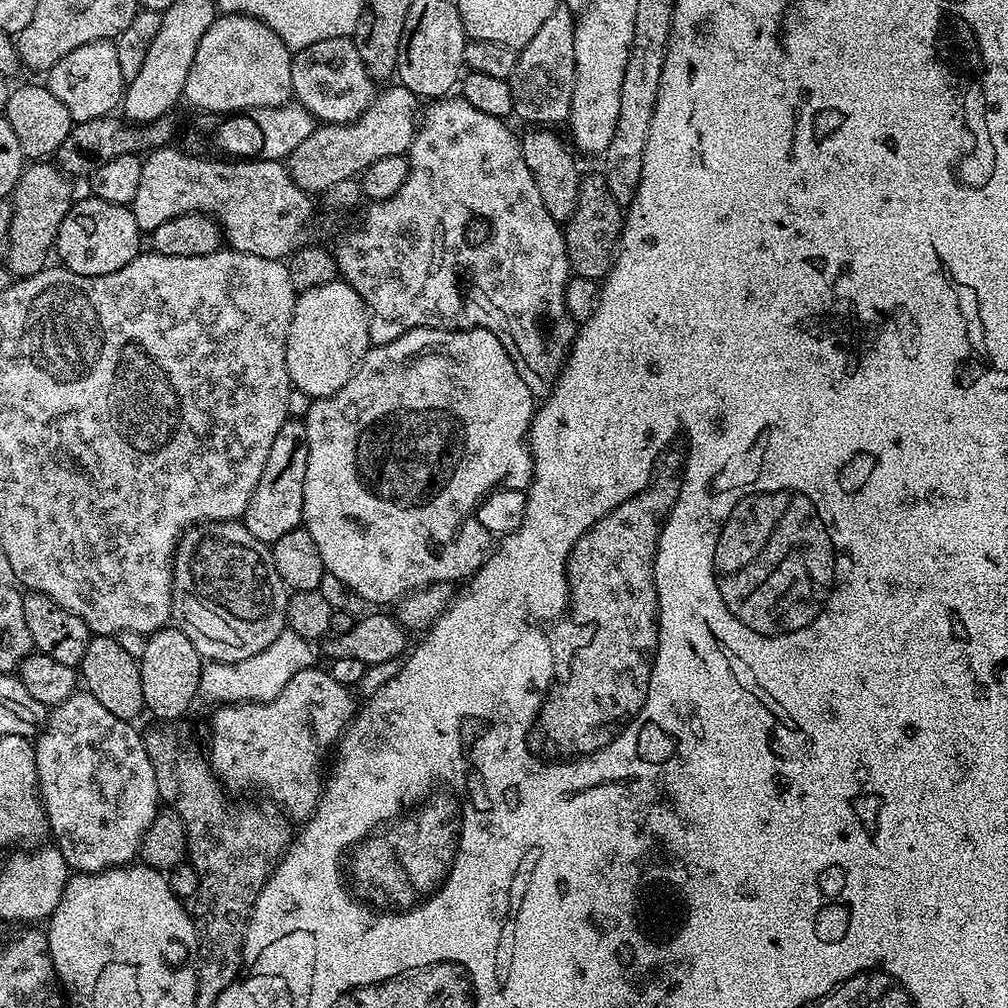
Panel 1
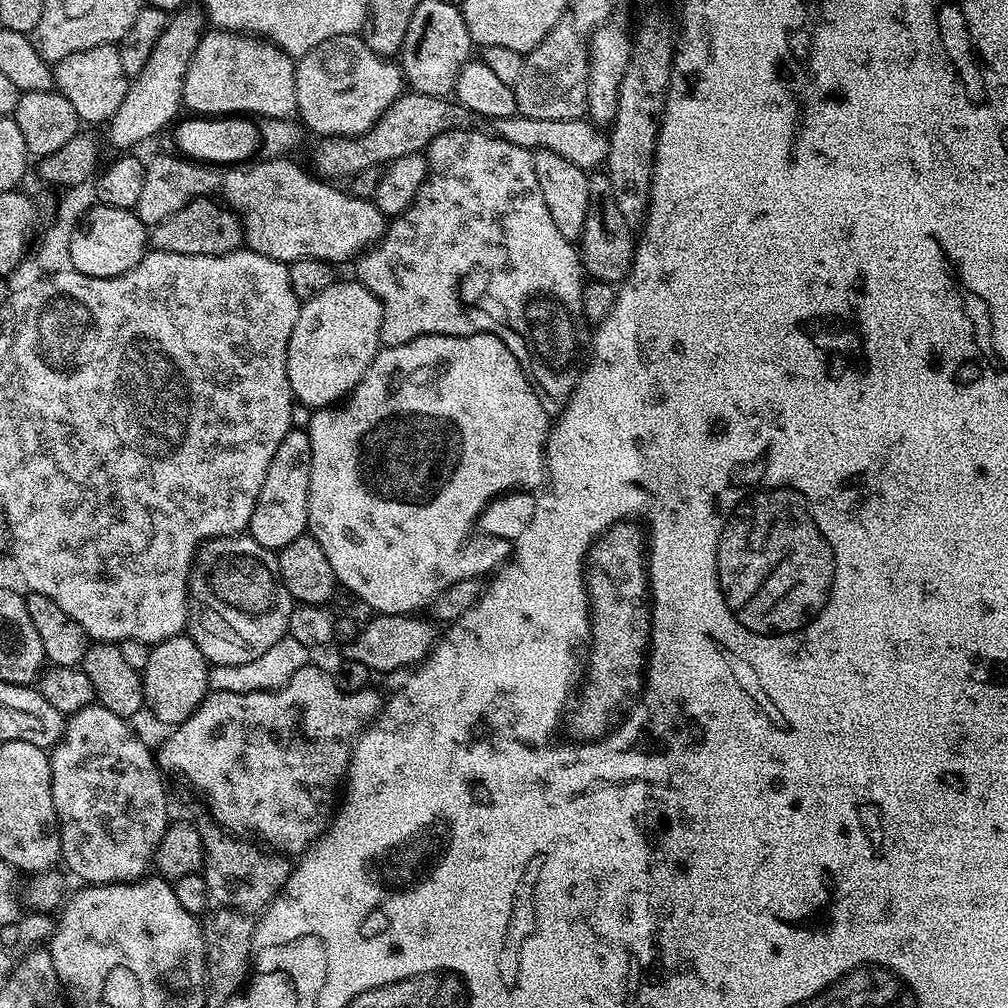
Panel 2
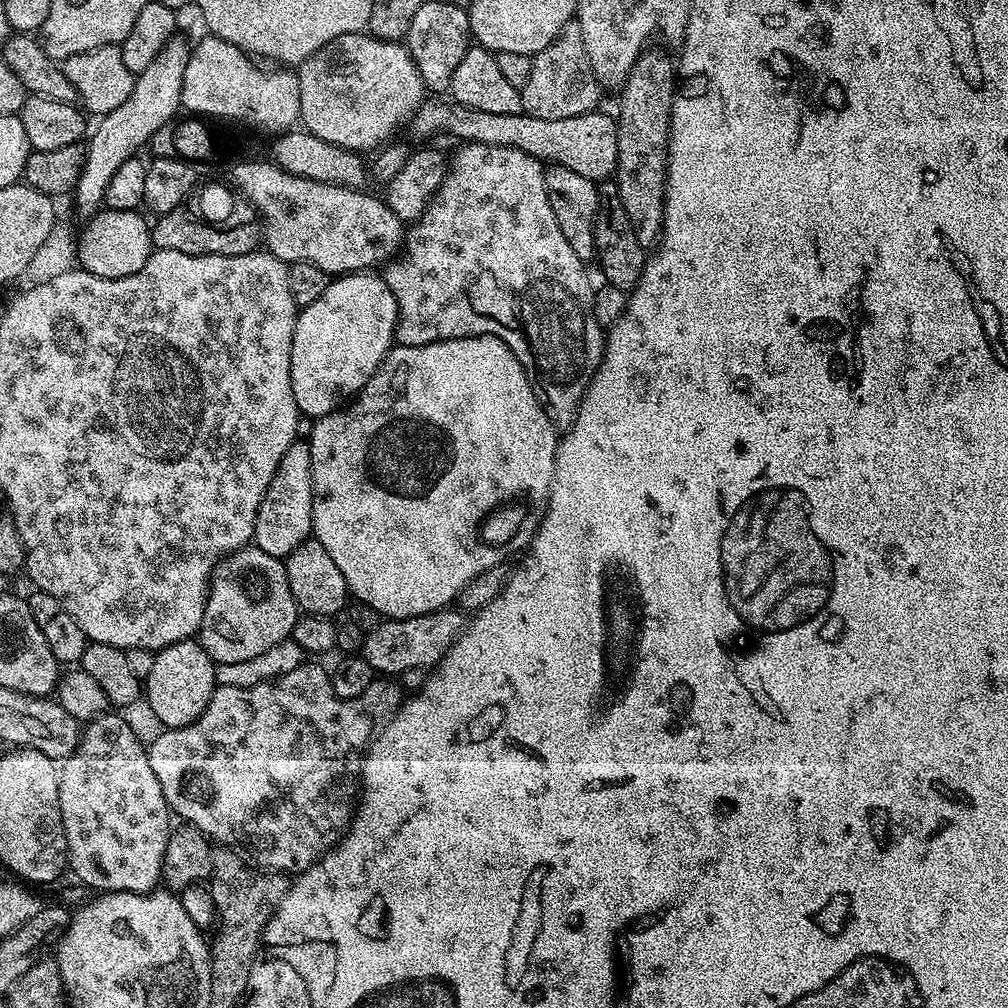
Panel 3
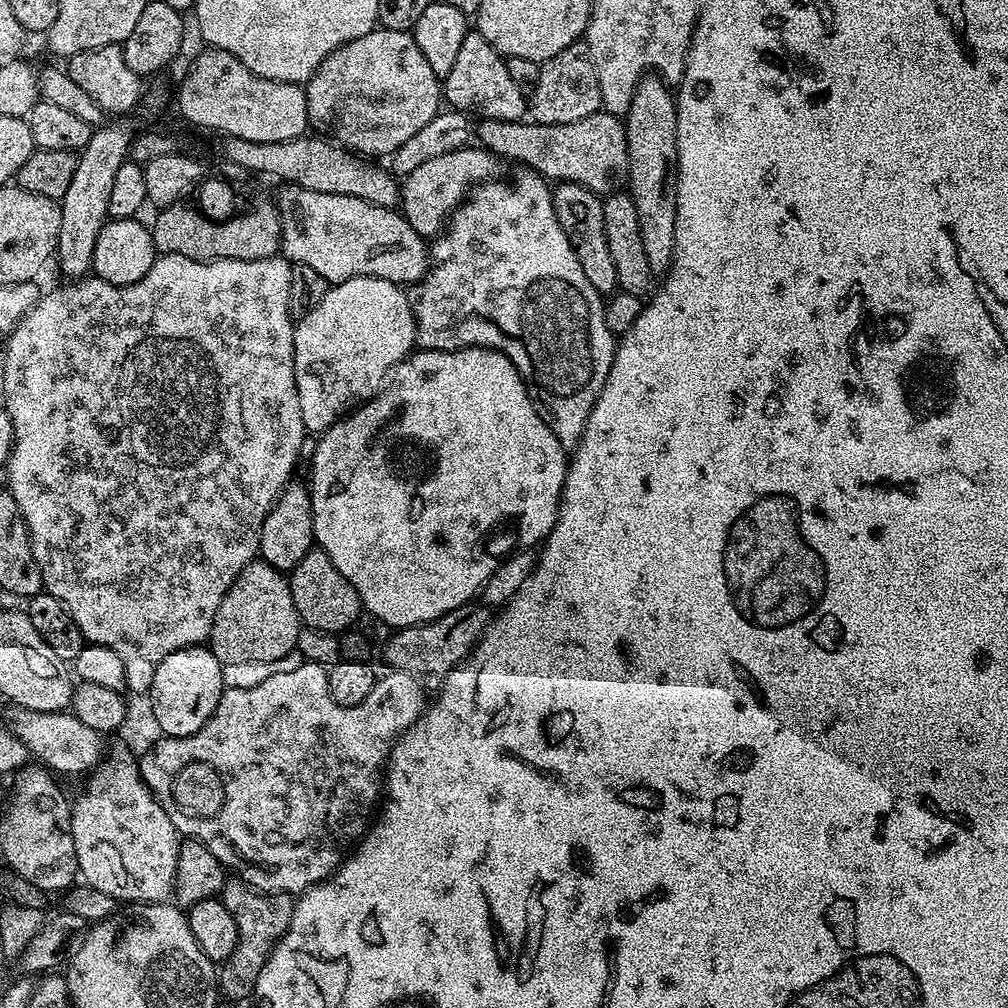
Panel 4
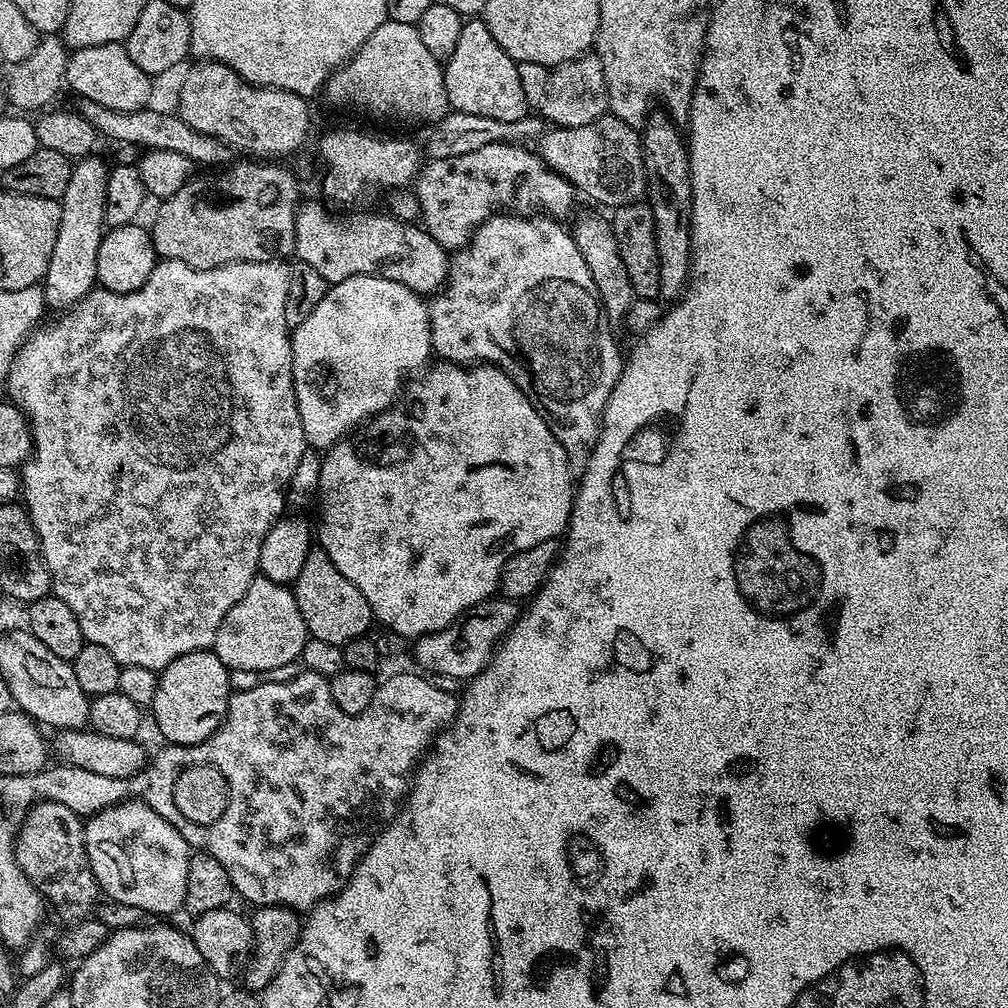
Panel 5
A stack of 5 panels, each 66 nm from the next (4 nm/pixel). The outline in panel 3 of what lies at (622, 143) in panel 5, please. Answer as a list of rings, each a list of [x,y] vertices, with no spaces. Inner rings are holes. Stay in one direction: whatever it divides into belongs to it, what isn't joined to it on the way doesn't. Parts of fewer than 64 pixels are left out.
[[[425,102],[412,117],[411,128],[418,139],[424,140],[420,142],[431,141],[428,140],[431,136],[448,131],[450,135],[457,136],[457,141],[522,150],[522,154],[530,154],[535,160],[547,162],[549,165],[557,164],[566,170],[574,170],[574,174],[582,174],[582,178],[590,178],[597,182],[607,181],[615,173],[618,162],[616,121],[611,115],[608,117],[603,110],[578,114],[578,118],[534,118],[524,111],[518,114],[486,114],[486,110],[474,110],[455,102],[448,102],[448,105]]]

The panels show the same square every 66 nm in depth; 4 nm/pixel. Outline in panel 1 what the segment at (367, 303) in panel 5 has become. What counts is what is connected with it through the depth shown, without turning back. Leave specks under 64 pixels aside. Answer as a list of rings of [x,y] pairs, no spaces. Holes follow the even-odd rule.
[[[342,278],[326,282],[326,286],[314,286],[299,293],[290,318],[290,330],[286,334],[286,370],[292,379],[293,389],[297,393],[305,392],[308,398],[333,396],[349,378],[356,373],[356,367],[363,360],[370,347],[370,330],[368,329],[368,307],[364,300]]]

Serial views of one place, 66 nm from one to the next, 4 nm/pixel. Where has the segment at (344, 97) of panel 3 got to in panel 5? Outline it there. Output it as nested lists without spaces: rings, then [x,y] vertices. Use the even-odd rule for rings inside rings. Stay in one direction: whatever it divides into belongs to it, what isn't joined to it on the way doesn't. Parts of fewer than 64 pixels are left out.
[[[390,19],[378,26],[368,41],[333,72],[332,77],[324,83],[322,96],[336,108],[357,108],[376,120],[409,120],[412,124],[427,126],[443,120],[450,111],[442,62],[434,58],[434,54],[430,54],[430,49],[422,43],[422,34],[417,25]]]

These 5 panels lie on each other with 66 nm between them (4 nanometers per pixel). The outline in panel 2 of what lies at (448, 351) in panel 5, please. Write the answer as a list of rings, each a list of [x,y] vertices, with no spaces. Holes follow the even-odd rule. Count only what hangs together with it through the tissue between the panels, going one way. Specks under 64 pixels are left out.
[[[450,128],[428,143],[428,176],[424,180],[424,185],[418,190],[412,205],[400,216],[395,217],[385,227],[384,235],[355,261],[354,276],[359,283],[366,286],[366,290],[376,295],[384,311],[380,327],[381,345],[393,348],[419,336],[469,336],[489,332],[508,347],[514,358],[518,358],[526,378],[532,384],[534,394],[538,394],[538,398],[544,404],[544,409],[550,414],[559,414],[563,412],[568,400],[576,391],[582,365],[586,360],[586,349],[590,344],[590,325],[584,316],[582,306],[582,294],[586,283],[584,266],[580,263],[577,245],[562,238],[558,226],[554,226],[554,218],[550,218],[550,210],[546,210],[542,190],[538,190],[538,178],[534,178],[532,152],[522,146],[514,146],[514,142],[506,142],[493,136],[491,131],[476,131],[472,128]]]

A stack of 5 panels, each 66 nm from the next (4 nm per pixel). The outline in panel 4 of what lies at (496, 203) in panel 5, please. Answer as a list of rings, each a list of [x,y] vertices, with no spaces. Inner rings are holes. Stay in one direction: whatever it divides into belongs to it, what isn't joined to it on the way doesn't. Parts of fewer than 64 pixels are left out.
[[[469,146],[454,150],[450,154],[438,154],[438,158],[430,158],[426,162],[422,162],[422,166],[416,167],[412,173],[403,177],[400,184],[399,211],[408,219],[410,226],[414,226],[417,234],[425,238],[435,238],[444,231],[452,213],[468,199],[468,193],[473,188],[487,181],[495,180],[501,175],[500,164],[498,157],[483,146]]]

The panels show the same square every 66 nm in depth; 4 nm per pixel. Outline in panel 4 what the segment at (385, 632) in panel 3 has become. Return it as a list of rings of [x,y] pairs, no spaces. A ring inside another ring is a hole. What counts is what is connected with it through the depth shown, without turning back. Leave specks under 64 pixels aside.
[[[469,602],[431,624],[415,624],[395,629],[383,645],[387,667],[397,672],[411,672],[417,678],[443,678],[475,650],[494,619],[493,609],[483,602]]]

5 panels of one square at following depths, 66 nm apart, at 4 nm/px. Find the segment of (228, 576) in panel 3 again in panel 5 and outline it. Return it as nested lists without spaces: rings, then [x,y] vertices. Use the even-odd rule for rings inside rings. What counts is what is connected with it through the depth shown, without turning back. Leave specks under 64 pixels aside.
[[[257,575],[250,582],[246,594],[242,594],[242,598],[230,606],[226,618],[222,618],[214,651],[232,672],[246,670],[267,674],[270,670],[278,670],[278,666],[297,663],[309,638],[302,610],[298,610],[295,591]]]

